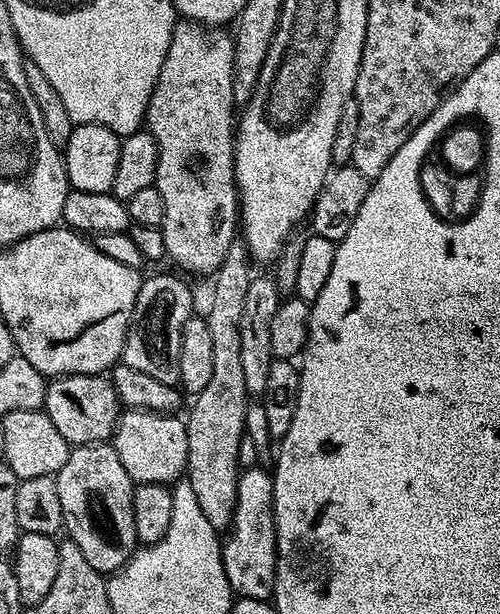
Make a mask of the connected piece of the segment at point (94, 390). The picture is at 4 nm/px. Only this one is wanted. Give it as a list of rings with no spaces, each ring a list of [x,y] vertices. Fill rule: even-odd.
[[[73,373],[70,377],[59,377],[47,384],[44,411],[48,419],[52,419],[56,431],[60,431],[71,446],[106,443],[113,438],[118,427],[120,402],[113,384],[105,376]]]

